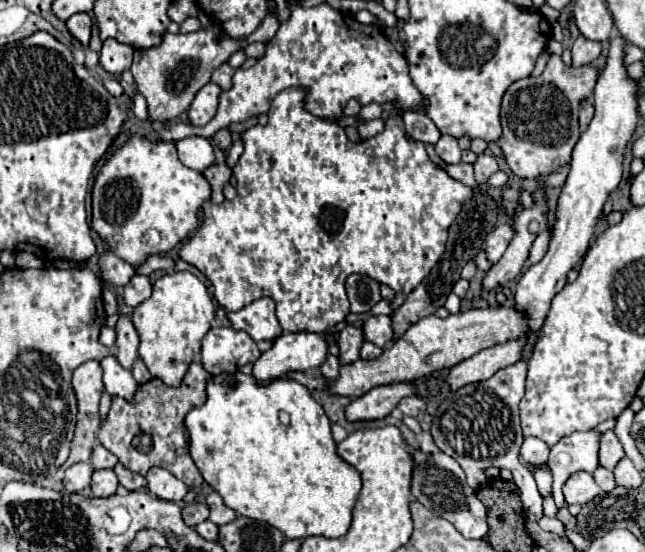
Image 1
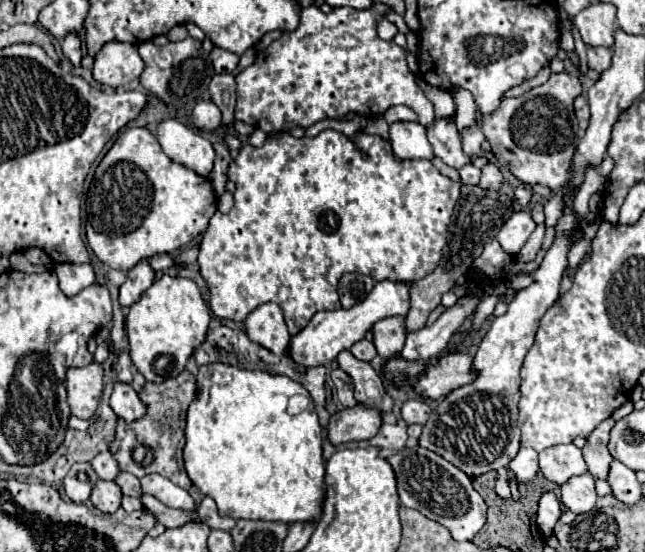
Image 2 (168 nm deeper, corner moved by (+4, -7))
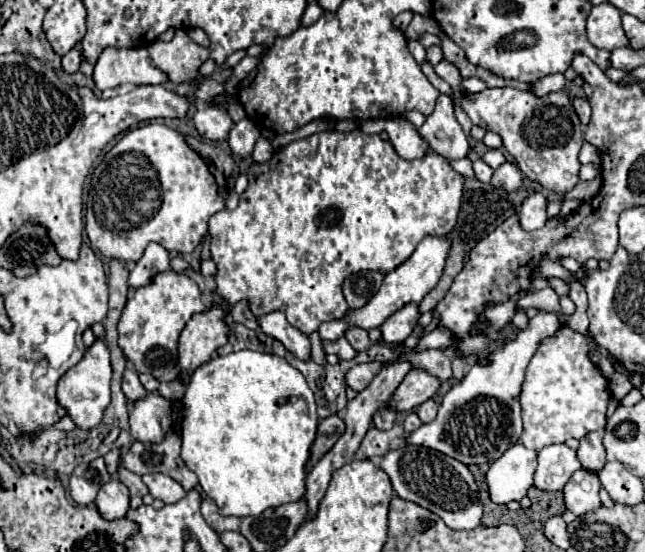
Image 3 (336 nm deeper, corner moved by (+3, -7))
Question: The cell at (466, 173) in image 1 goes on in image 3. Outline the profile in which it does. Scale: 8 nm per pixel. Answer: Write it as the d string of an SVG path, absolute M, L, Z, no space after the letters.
M477 159L475 163L473 163L473 169L475 169L475 175L477 175L477 179L479 181L491 181L491 177L493 177L493 169L483 161L483 159Z

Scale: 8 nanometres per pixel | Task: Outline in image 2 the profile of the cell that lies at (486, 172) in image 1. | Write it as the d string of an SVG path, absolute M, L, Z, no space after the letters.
M486 163L486 165L482 167L482 177L480 177L478 187L498 191L498 189L500 189L500 185L502 185L502 179L504 179L504 177L502 177L502 173L500 173L498 165L494 165L494 163Z

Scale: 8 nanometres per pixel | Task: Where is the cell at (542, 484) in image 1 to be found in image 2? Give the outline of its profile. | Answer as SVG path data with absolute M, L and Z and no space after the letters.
M546 491L546 493L540 497L538 515L536 515L536 523L538 523L540 531L542 531L542 535L548 535L548 533L554 529L560 513L562 513L562 511L560 511L560 503L558 503L556 495L554 495L552 491Z

